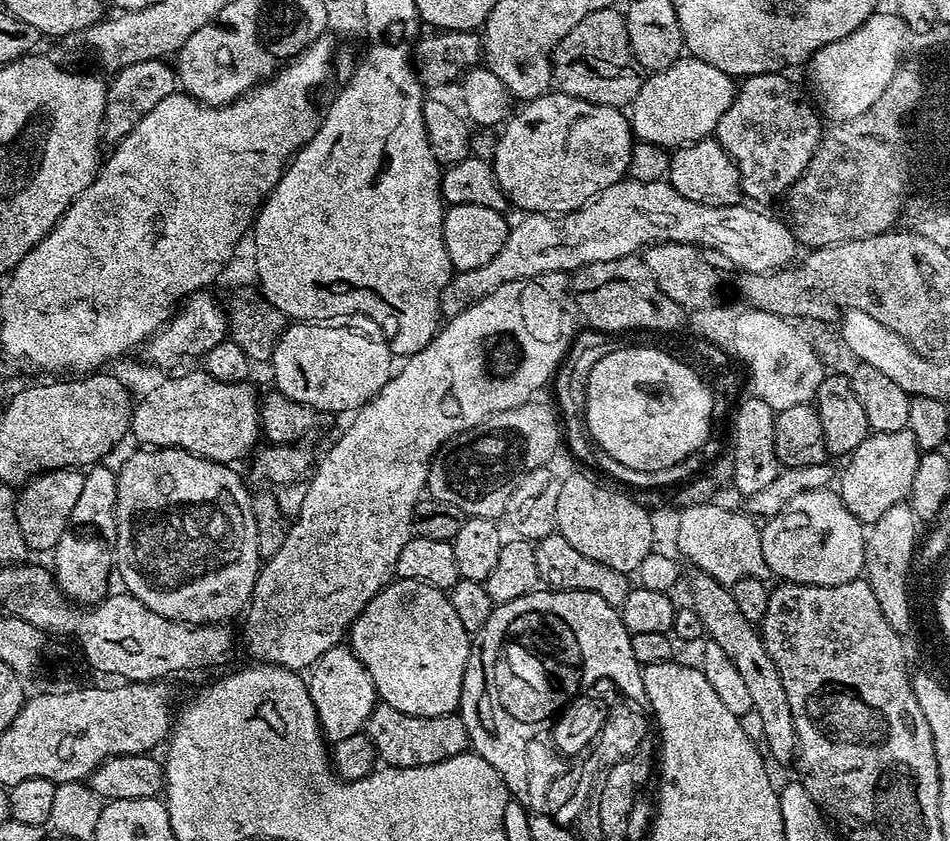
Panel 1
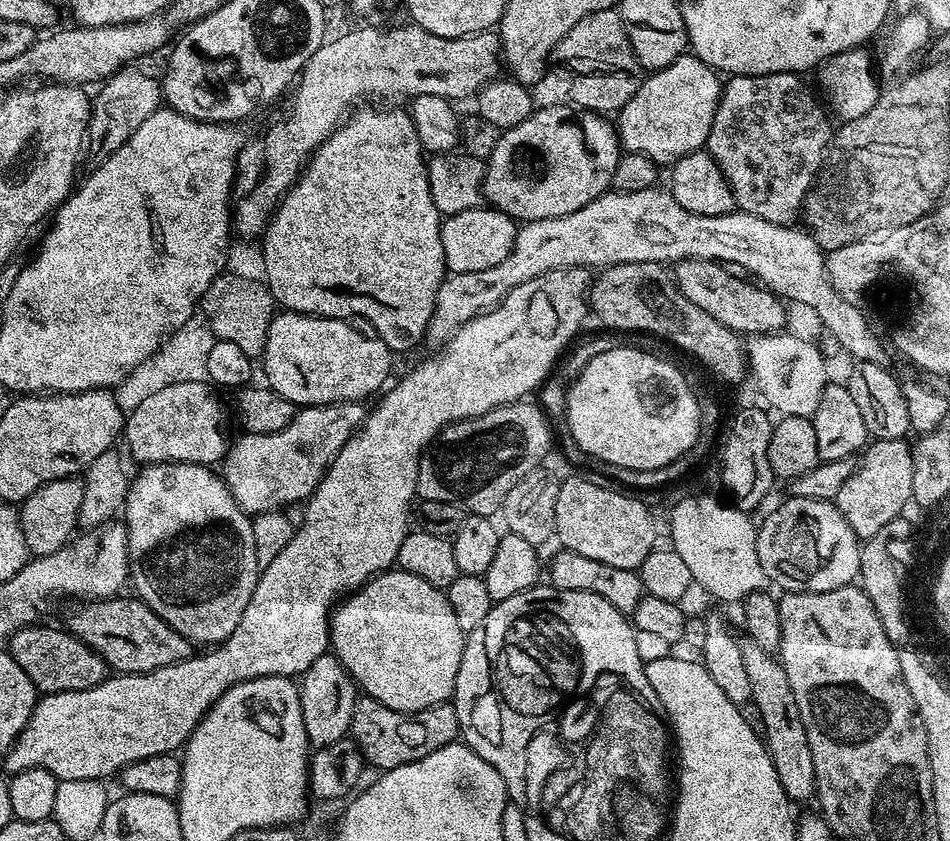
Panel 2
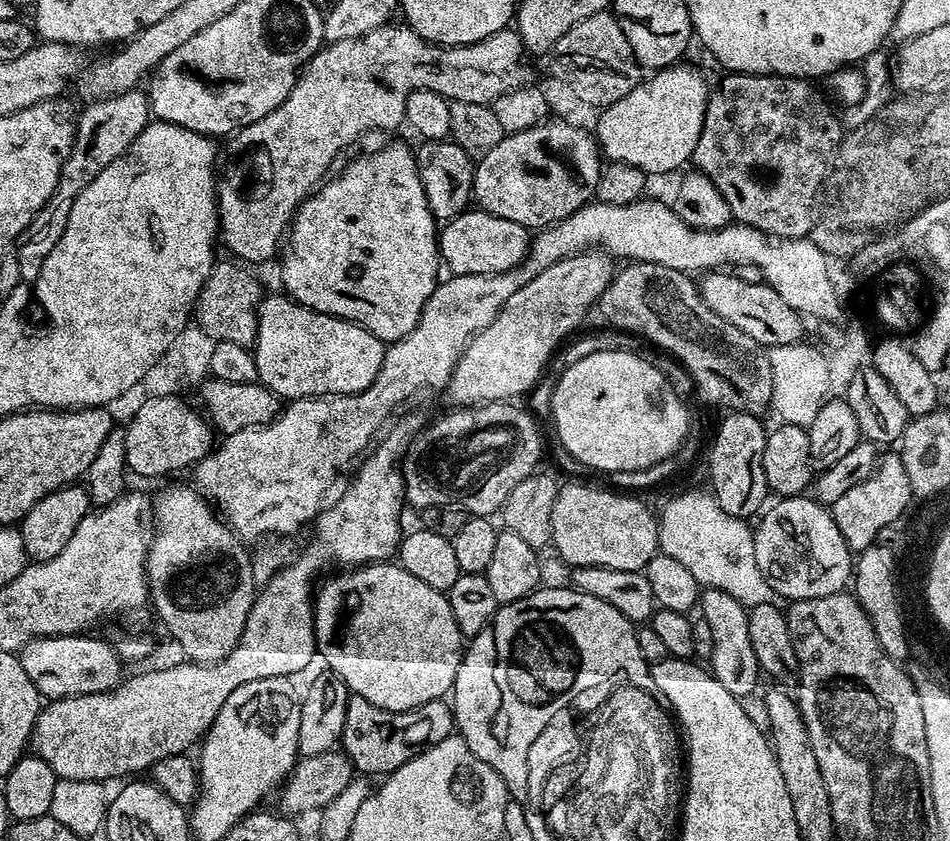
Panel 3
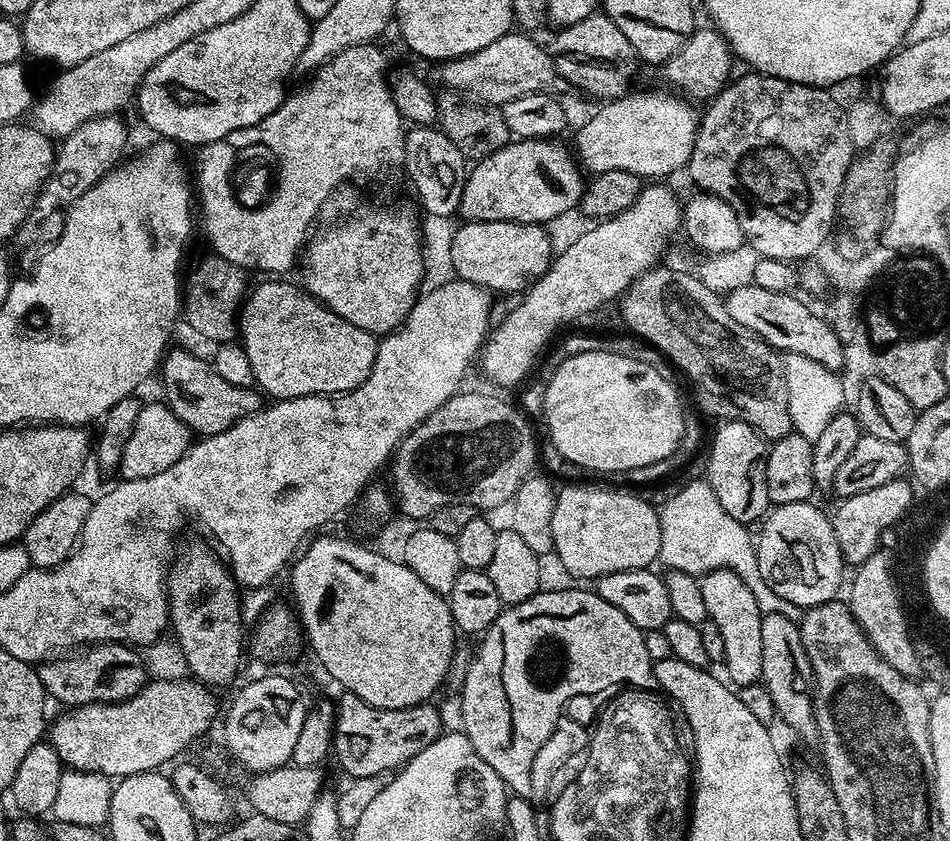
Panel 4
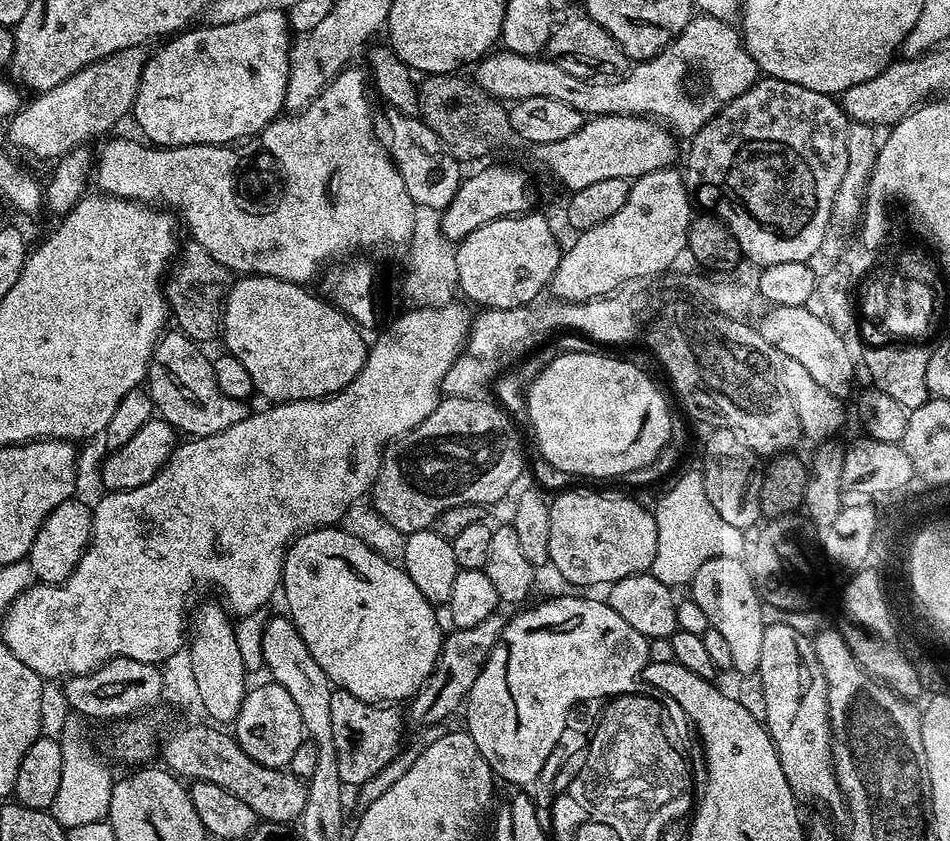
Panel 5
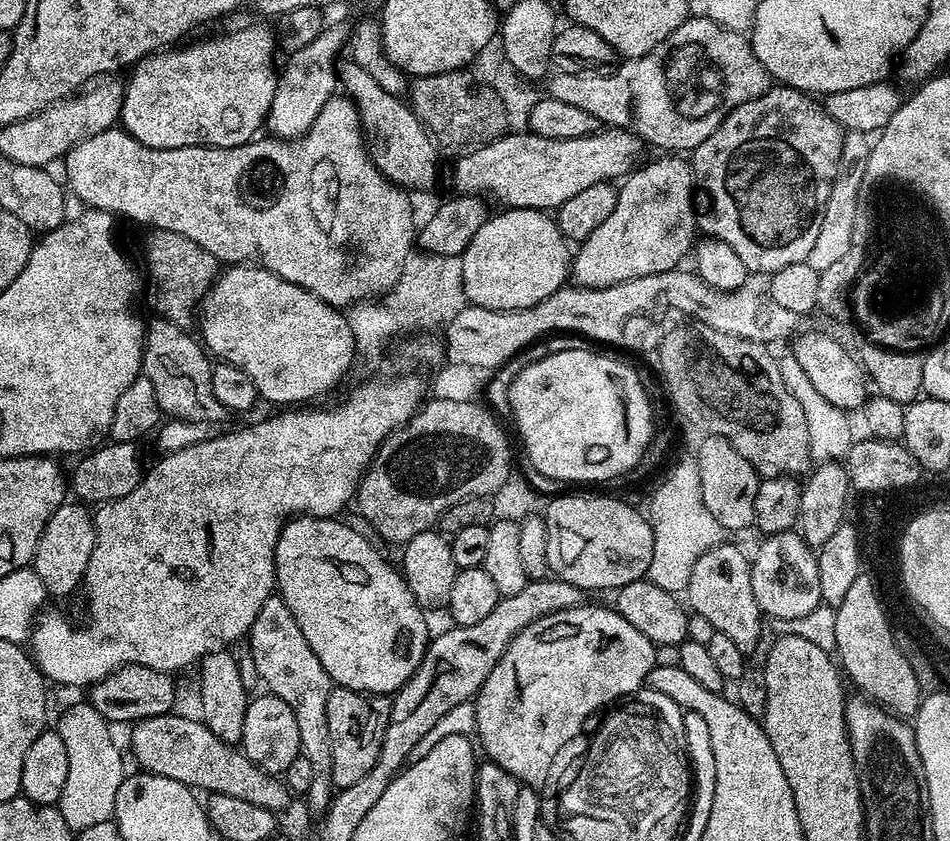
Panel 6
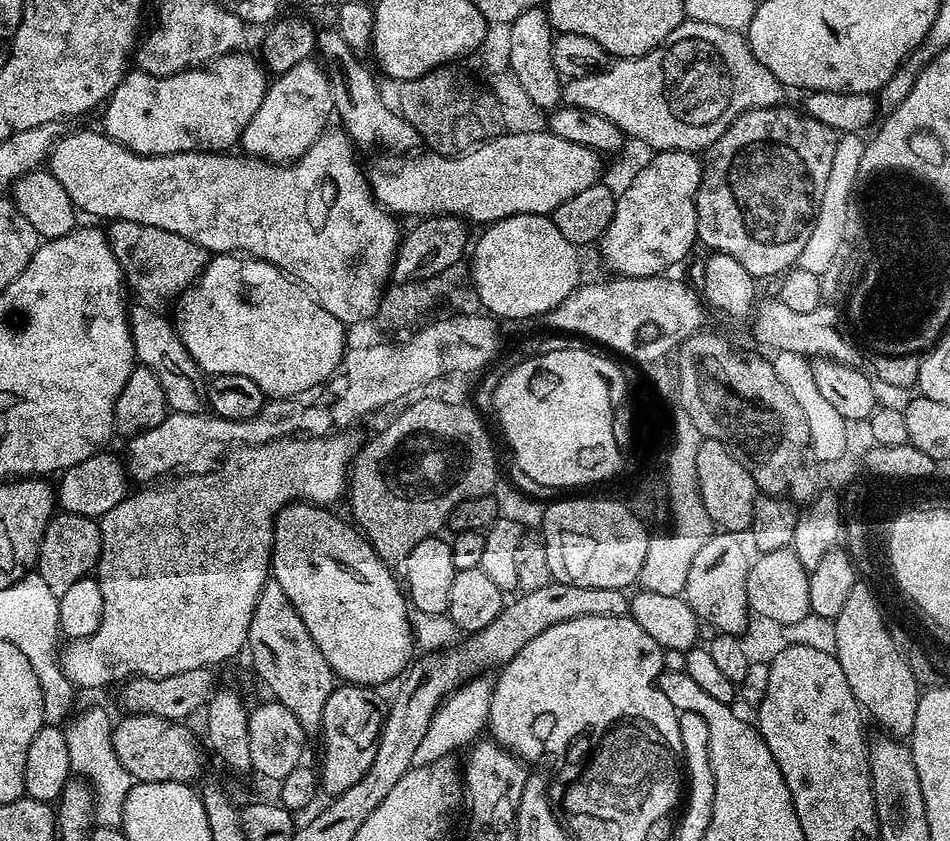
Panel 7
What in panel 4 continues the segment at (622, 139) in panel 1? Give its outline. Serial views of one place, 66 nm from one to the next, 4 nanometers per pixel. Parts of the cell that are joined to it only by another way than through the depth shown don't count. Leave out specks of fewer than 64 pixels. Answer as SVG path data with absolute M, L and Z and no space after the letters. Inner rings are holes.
M556 138L549 139L513 139L508 144L492 154L485 160L475 161L474 167L469 171L468 181L462 190L462 202L458 213L461 221L467 222L502 222L509 220L515 224L547 225L547 220L556 220L568 211L575 209L580 203L584 193L585 177L582 169L574 159L573 153L564 144L559 144Z

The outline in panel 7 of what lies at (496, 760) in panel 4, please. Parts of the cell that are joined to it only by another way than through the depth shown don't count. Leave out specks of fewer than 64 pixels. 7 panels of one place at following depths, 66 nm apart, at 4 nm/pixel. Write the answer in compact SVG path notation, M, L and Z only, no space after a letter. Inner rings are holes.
M631 615L627 616L587 616L586 618L574 618L570 622L558 622L558 626L550 626L546 630L542 630L542 634L538 634L538 638L530 638L530 642L526 642L526 646L522 646L522 650L518 650L518 654L514 654L514 658L509 664L503 665L499 669L500 677L495 677L492 686L492 697L490 698L490 710L488 711L487 731L490 733L491 739L497 744L501 744L503 748L513 752L525 762L531 760L540 760L543 756L548 756L551 752L563 753L568 745L580 737L583 737L588 731L588 727L600 728L599 730L607 730L619 723L640 721L654 729L656 735L667 744L668 749L674 754L680 754L683 750L682 735L679 729L680 713L670 702L670 698L666 698L666 694L662 694L662 690L656 684L656 679L660 677L660 673L664 671L664 649L658 642L654 642L654 638L650 638L650 634L646 634L646 630L642 630L642 626L638 626L638 622L632 620Z

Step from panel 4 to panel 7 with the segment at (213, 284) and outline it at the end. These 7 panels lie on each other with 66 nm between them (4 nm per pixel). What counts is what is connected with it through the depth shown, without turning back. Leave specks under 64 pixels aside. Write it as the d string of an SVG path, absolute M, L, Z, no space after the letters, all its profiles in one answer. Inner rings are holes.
M114 220L107 225L106 235L116 261L124 271L131 295L133 292L145 308L159 309L163 300L175 301L204 273L210 259L209 253L202 246L190 242L190 238L182 238L182 234L158 226Z

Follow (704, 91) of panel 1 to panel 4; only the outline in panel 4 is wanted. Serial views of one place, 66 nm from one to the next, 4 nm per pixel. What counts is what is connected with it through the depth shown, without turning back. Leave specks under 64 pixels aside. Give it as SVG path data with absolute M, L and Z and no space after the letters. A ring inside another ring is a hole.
M663 90L664 92L636 92L633 91L631 94L625 94L620 97L619 100L610 100L601 103L598 114L595 115L590 122L586 123L586 126L582 126L575 133L576 136L576 148L574 144L574 156L578 161L581 169L587 170L589 173L595 174L598 172L605 172L606 170L630 170L630 174L639 176L641 178L668 178L664 176L672 176L676 171L687 169L688 159L690 154L694 150L694 138L696 137L696 125L698 123L698 112L695 112L693 105L689 101L681 98L675 91Z

